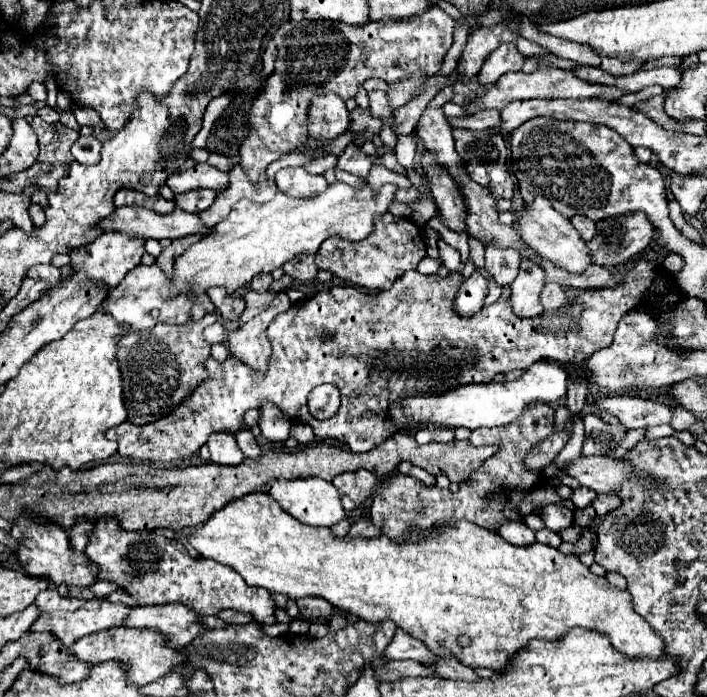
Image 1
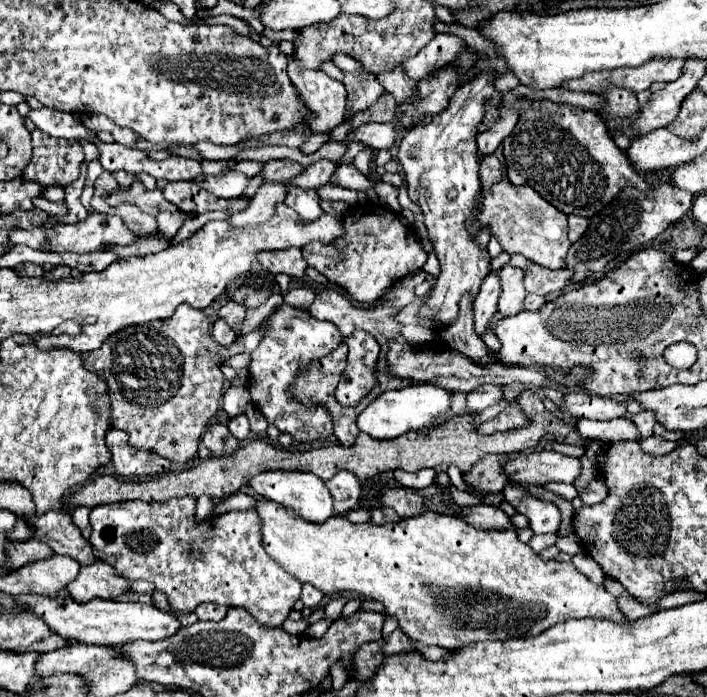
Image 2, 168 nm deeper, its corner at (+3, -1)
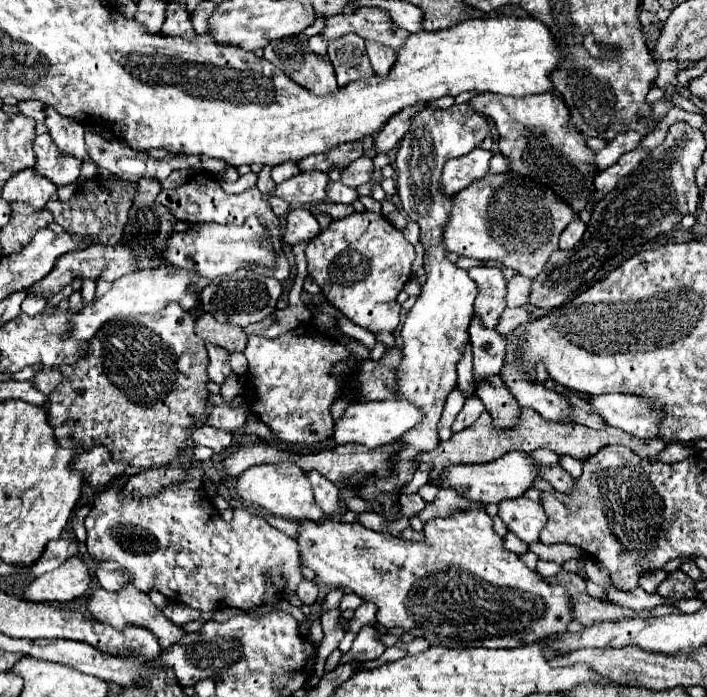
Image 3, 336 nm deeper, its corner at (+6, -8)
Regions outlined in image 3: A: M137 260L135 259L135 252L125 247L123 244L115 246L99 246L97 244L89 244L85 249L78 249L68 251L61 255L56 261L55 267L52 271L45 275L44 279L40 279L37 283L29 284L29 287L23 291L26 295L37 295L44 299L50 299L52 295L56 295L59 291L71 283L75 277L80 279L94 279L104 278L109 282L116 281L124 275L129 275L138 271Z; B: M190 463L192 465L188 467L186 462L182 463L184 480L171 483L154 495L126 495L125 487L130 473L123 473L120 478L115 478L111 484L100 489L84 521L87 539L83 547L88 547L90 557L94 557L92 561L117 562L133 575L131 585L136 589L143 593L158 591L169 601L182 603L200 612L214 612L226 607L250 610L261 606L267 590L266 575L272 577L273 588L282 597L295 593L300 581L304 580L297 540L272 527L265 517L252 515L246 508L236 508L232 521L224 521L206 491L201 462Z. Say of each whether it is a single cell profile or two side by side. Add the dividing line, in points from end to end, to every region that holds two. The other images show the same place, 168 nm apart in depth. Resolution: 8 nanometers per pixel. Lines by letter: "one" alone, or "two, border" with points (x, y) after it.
A: one
B: one

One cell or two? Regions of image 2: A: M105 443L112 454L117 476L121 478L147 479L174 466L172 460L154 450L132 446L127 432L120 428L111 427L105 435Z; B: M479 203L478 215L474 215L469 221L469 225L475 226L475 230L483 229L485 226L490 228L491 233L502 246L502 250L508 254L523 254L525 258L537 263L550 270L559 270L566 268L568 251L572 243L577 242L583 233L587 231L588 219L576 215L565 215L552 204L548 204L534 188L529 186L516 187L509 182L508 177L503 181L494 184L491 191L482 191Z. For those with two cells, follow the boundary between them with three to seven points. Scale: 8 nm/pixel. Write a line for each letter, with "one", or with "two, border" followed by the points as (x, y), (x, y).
A: one
B: two, border (568, 215), (567, 238), (571, 243)

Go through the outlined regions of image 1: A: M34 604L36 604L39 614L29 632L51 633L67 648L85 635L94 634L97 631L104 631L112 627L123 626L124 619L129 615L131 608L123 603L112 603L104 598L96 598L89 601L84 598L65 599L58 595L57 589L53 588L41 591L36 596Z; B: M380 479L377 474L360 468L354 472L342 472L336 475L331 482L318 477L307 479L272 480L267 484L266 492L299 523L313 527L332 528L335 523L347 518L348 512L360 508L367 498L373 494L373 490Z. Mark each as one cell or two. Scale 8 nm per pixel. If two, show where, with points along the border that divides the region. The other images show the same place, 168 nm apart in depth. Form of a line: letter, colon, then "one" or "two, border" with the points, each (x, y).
A: one
B: two, border (330, 482), (337, 490), (341, 506), (347, 513)

